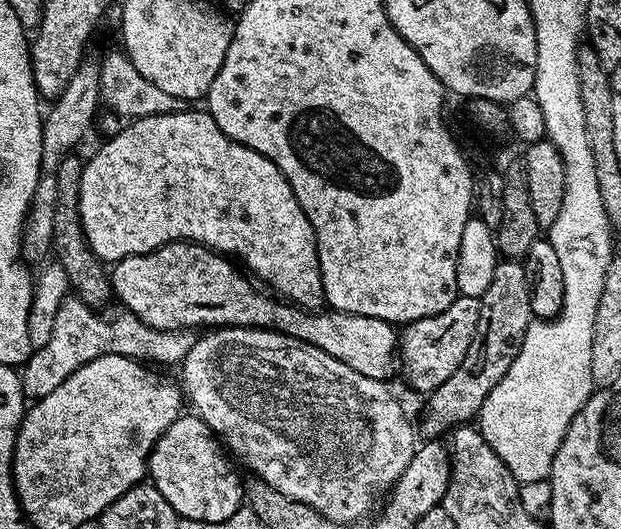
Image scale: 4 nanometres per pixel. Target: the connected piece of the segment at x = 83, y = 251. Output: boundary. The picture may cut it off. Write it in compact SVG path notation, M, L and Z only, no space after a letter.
M69 155L62 159L62 163L56 172L56 186L58 187L58 199L54 203L54 231L52 232L51 252L56 253L55 260L66 271L68 288L90 308L97 311L107 310L108 304L113 304L112 278L105 262L94 255L94 251L88 245L86 235L82 231L82 219L78 211L78 195L82 183L82 171L84 161Z

